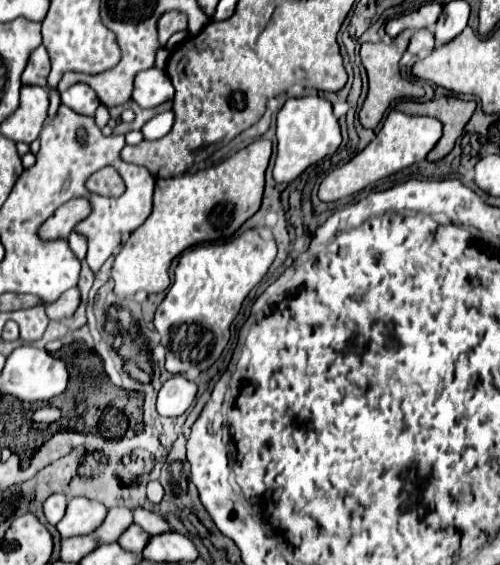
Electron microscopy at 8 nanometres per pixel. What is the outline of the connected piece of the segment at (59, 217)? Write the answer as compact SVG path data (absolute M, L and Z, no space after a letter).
M70 199L68 203L64 203L52 217L48 217L38 235L44 241L54 241L54 239L68 239L70 231L74 229L74 225L78 221L82 221L84 217L88 217L90 213L90 203L86 199Z

